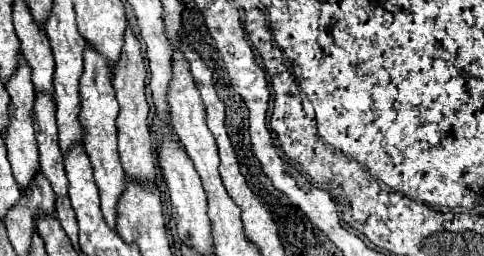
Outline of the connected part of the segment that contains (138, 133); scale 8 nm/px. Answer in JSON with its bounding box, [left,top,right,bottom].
[112,25,156,181]

